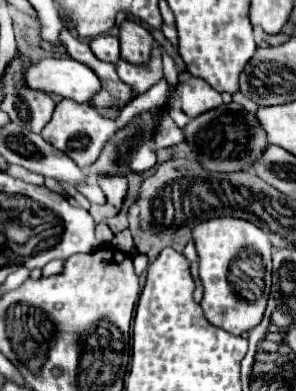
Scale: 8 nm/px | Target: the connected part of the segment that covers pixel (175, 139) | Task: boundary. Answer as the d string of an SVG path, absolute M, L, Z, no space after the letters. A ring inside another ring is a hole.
M164 116L158 126L158 136L154 138L156 148L172 148L180 142L184 142L184 130L174 124L170 116Z

